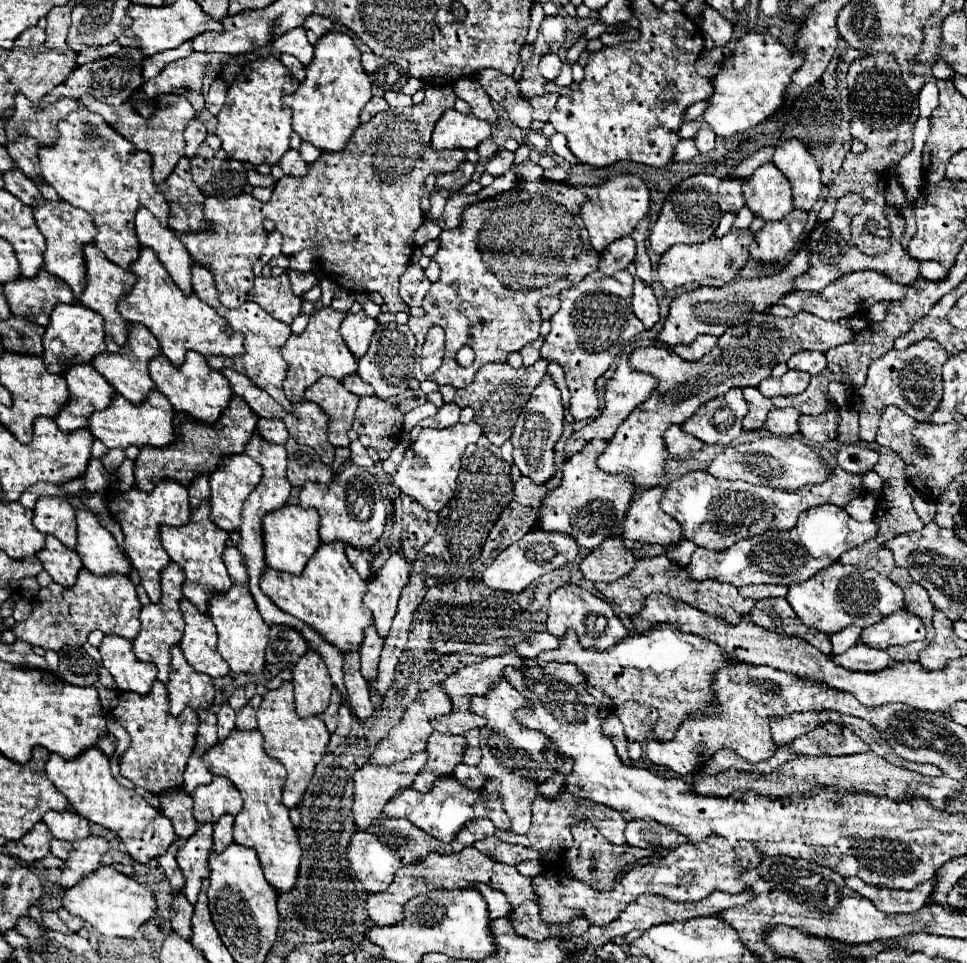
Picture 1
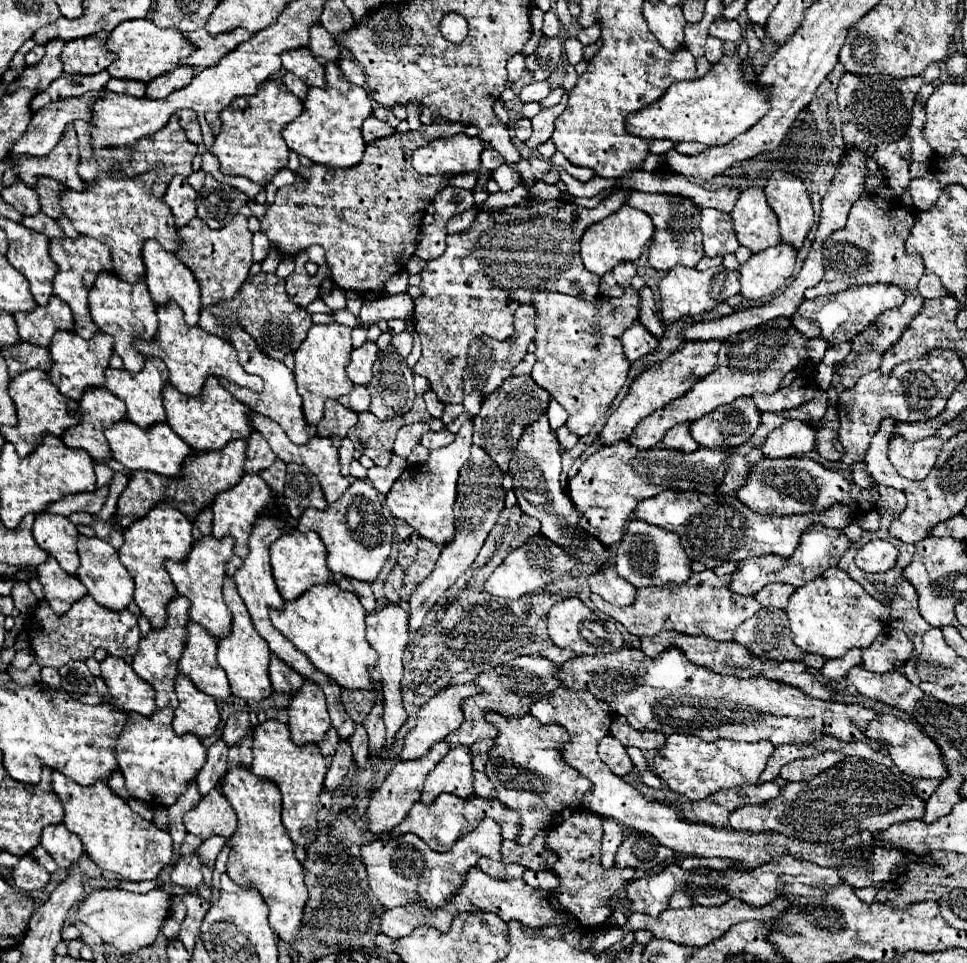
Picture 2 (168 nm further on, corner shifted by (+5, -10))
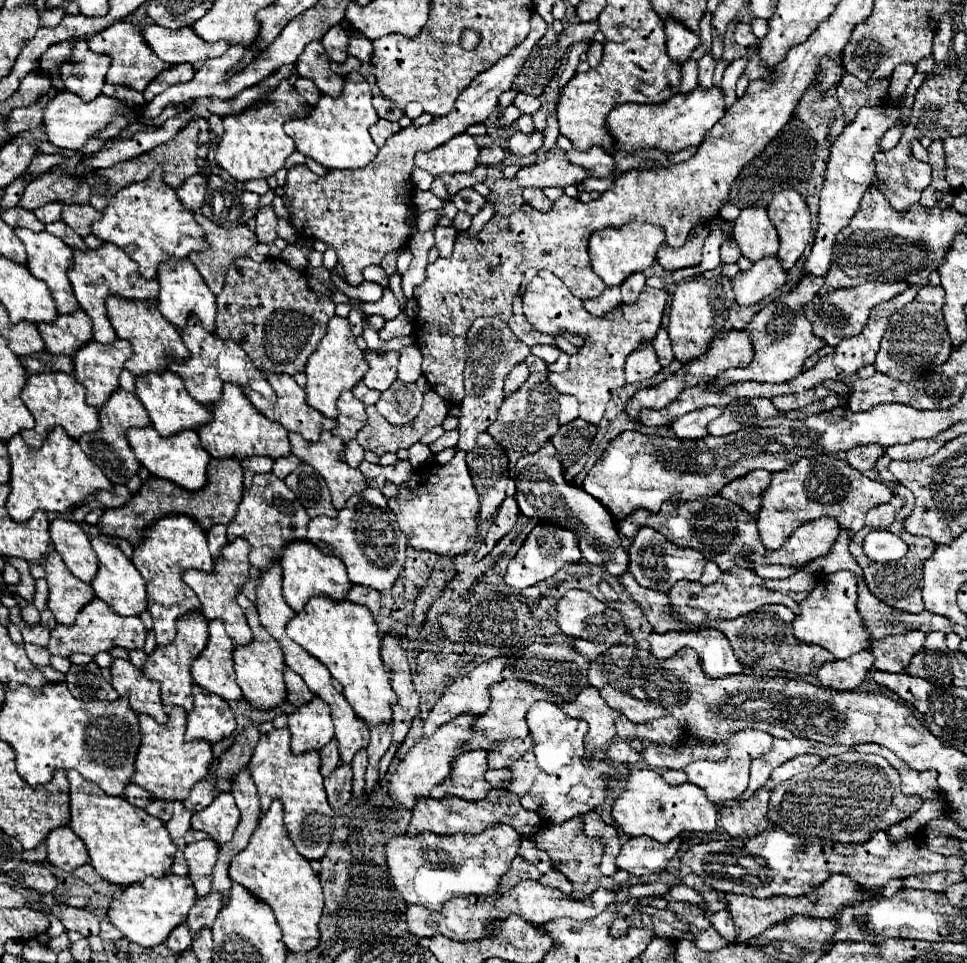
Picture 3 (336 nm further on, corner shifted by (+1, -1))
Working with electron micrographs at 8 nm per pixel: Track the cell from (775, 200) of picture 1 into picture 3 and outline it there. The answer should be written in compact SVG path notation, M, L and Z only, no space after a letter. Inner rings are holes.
M749 206L741 210L733 226L733 236L741 254L751 262L757 262L763 256L773 256L779 250L777 228L769 222L767 208L763 206Z

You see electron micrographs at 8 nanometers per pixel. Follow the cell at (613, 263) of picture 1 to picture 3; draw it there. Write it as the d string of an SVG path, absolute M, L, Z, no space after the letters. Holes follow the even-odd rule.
M631 274L631 278L625 278L625 282L621 284L623 302L635 302L643 286L645 286L645 276L643 274Z

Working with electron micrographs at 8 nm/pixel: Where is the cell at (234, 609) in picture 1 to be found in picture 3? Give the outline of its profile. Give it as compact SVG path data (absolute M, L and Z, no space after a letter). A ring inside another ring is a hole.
M237 594L237 602L245 612L245 618L249 622L249 628L253 632L253 640L245 646L235 646L233 650L233 662L235 662L235 674L237 674L237 684L243 690L243 698L249 700L253 706L257 708L271 708L271 706L279 706L281 702L285 702L287 690L285 690L285 682L283 682L283 668L285 668L285 658L281 654L281 646L279 642L261 626L257 610L253 606L253 602L245 596L245 594Z

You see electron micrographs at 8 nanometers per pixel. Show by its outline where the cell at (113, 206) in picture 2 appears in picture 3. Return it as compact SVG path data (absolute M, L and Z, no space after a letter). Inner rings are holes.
M157 168L147 180L133 182L121 188L103 208L101 220L91 224L91 232L105 240L117 244L129 254L131 260L139 264L143 278L151 280L157 274L157 264L165 258L185 258L193 250L203 250L207 246L203 228L195 222L193 212L187 212L175 190L165 186L163 170Z

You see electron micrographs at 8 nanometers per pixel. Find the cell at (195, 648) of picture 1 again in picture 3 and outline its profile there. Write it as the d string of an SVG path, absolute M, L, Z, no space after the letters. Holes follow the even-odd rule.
M209 620L209 640L207 646L203 650L203 654L199 654L193 660L191 666L191 676L193 680L207 692L221 696L223 700L239 700L241 698L241 688L235 682L235 672L233 672L233 648L235 642L227 636L223 622L221 620Z

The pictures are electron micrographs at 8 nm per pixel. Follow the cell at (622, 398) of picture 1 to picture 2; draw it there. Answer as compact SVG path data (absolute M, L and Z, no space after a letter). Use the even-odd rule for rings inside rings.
M717 339L703 341L703 343L685 343L683 351L673 353L667 361L651 367L647 373L643 373L641 377L637 377L631 383L629 397L607 419L607 425L603 427L603 431L599 435L599 439L603 441L603 445L613 445L617 441L629 439L629 435L633 433L633 429L637 427L637 423L641 423L647 415L655 413L657 409L663 409L673 399L685 395L685 391L689 391L699 379L703 379L705 375L709 375L711 371L715 371L717 365L719 365L719 361L717 361L719 347L721 347L721 341L717 341Z

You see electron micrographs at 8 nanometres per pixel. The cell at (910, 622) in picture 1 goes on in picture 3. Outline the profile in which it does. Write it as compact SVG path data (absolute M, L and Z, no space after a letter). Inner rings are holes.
M909 632L901 636L889 636L875 640L871 644L871 652L875 656L875 668L883 672L903 672L911 658L921 650L925 642L923 632Z

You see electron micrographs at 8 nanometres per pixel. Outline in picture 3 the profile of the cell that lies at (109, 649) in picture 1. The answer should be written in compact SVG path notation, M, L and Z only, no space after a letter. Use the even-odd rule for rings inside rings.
M113 660L111 676L111 686L117 690L119 696L125 696L129 700L129 706L137 714L149 714L159 724L167 722L157 682L145 678L145 674L137 666L133 666L131 660Z

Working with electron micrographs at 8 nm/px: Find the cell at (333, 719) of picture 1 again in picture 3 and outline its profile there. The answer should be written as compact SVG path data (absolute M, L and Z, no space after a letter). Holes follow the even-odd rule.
M333 738L327 746L321 748L321 774L327 776L331 770L335 770L335 766L339 764L339 750L337 750L337 740Z

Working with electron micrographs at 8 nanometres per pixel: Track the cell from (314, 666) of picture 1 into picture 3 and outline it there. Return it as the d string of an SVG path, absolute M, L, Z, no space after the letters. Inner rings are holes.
M313 698L307 706L299 706L289 714L291 750L295 754L307 750L321 750L329 738L333 738L333 722L329 718L329 706L319 698Z

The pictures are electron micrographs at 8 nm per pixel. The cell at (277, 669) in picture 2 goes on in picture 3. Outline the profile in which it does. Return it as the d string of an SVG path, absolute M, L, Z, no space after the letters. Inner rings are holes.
M285 668L283 676L285 676L285 686L287 686L287 700L293 706L303 706L313 700L313 692L309 690L309 686L305 686L305 682L301 682L299 674L293 674L293 670Z

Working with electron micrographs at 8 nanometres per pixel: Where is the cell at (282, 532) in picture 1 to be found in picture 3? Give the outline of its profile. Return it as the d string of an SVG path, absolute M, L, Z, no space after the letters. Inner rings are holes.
M289 542L281 554L283 568L283 598L293 608L293 612L301 612L307 600L315 594L327 594L335 600L343 600L351 588L351 582L345 574L345 564L335 554L325 554L313 542Z

